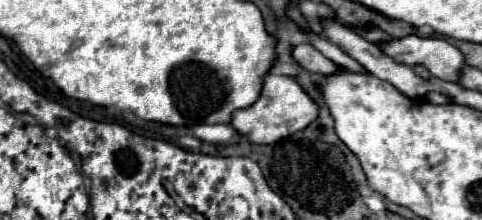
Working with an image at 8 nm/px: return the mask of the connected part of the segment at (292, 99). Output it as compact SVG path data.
M267 74L263 80L261 96L255 104L243 110L235 110L231 116L231 126L251 144L275 144L295 132L307 128L317 118L317 104L305 94L305 90L291 76Z

